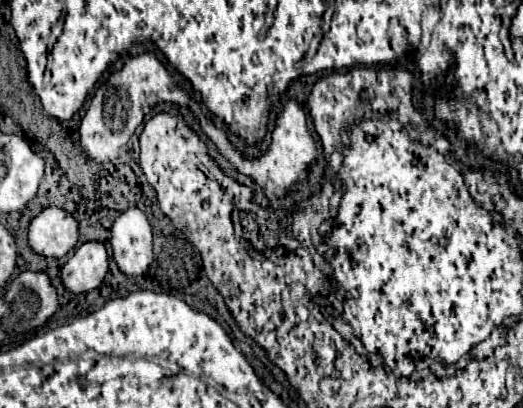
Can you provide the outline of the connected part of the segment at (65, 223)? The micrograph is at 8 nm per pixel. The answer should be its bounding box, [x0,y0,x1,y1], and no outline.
[29,207,79,257]

